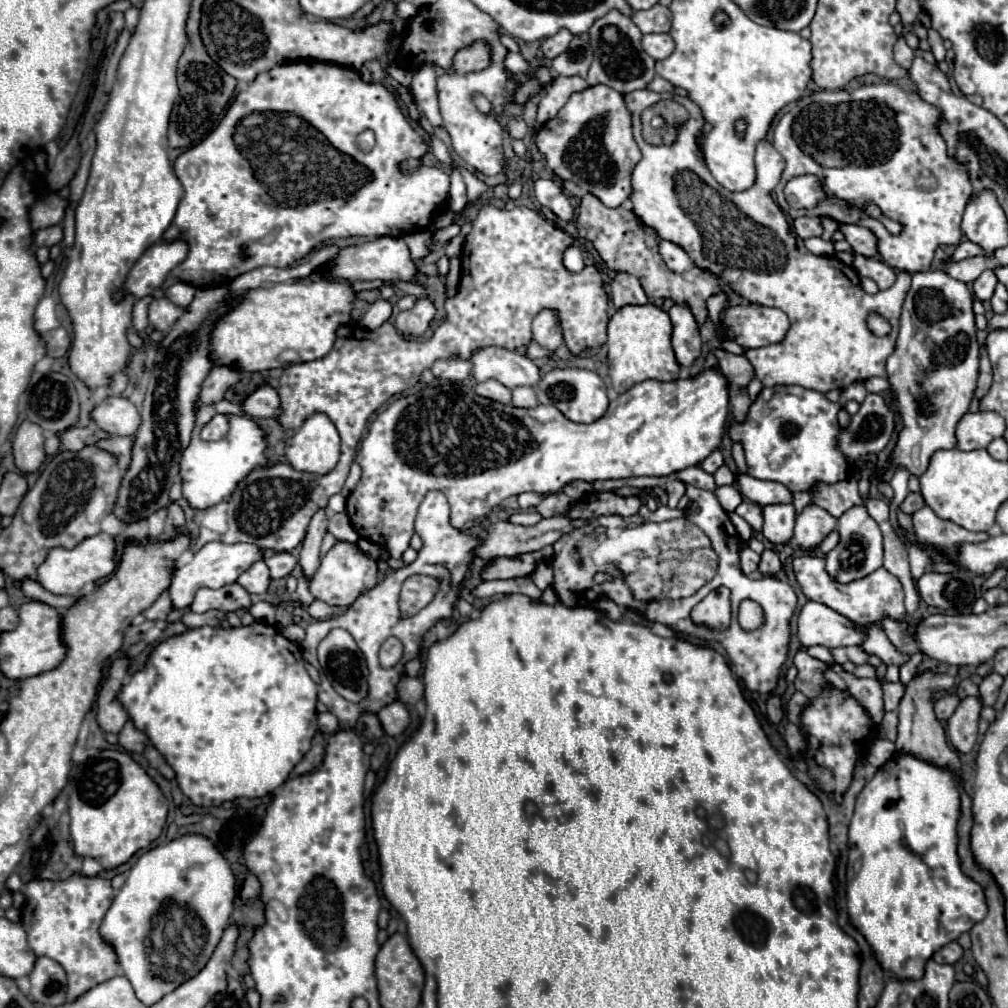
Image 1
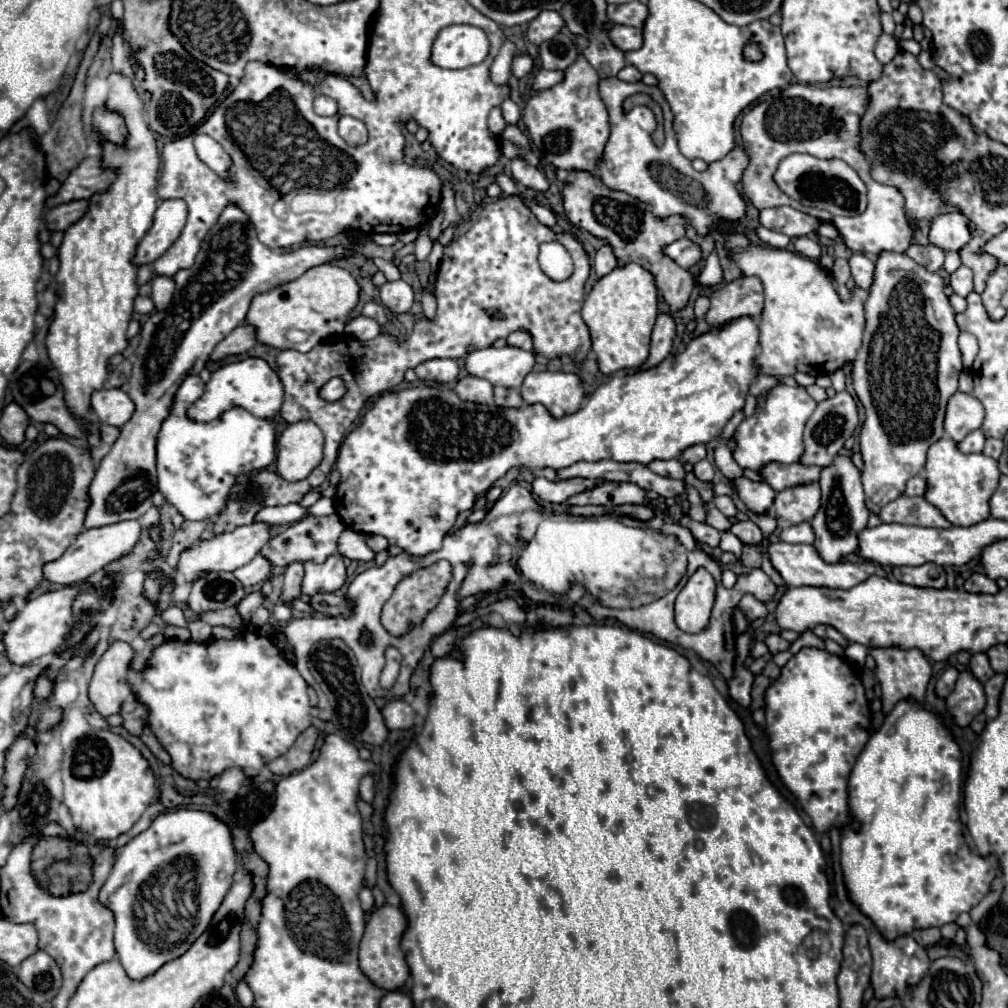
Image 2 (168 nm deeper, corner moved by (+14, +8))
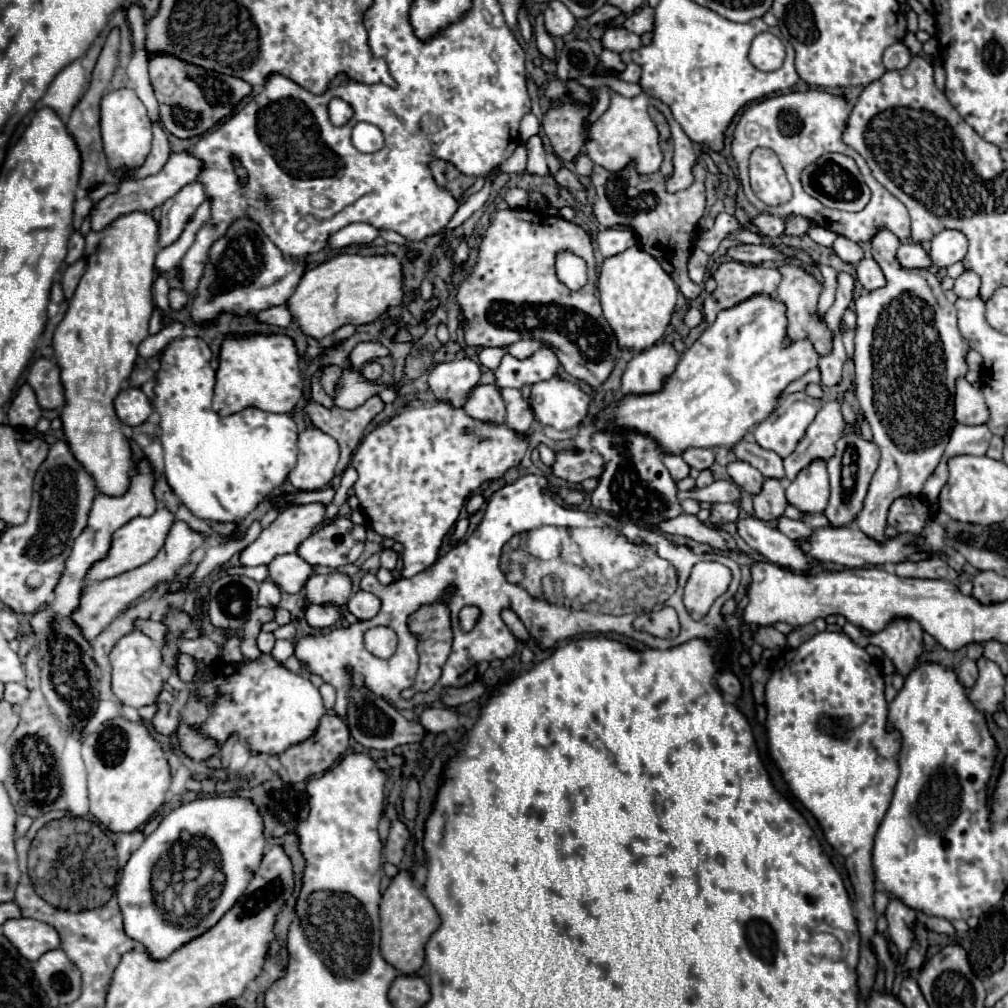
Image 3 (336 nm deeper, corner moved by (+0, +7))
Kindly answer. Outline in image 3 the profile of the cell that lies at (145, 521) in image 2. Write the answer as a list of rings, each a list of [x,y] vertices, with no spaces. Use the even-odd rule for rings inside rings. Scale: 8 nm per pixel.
[[[174,522],[164,548],[158,552],[158,556],[150,562],[146,562],[144,566],[138,566],[134,570],[128,570],[120,576],[108,578],[104,582],[92,584],[92,586],[84,586],[82,598],[80,598],[80,608],[74,612],[74,622],[80,626],[82,634],[92,640],[96,638],[120,612],[124,612],[134,600],[138,600],[142,594],[146,594],[150,588],[154,588],[160,582],[170,582],[176,578],[178,570],[190,560],[190,554],[200,548],[206,542],[206,536],[192,530],[186,522]]]

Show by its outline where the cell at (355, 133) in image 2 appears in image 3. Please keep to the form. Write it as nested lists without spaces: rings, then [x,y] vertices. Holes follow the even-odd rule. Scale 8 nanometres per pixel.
[[[358,122],[352,130],[352,144],[360,152],[378,152],[384,146],[384,136],[376,126],[368,122]]]

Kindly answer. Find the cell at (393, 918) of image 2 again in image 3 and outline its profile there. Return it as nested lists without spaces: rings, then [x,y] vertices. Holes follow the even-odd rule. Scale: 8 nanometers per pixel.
[[[400,870],[392,880],[380,900],[380,922],[382,922],[382,956],[400,974],[414,974],[424,964],[424,946],[428,938],[440,926],[440,918],[428,900],[428,896],[416,888],[414,878],[408,870]]]

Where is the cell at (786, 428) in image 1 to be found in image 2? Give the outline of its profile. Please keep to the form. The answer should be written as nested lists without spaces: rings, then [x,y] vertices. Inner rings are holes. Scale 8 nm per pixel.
[[[776,385],[758,399],[756,411],[736,427],[732,441],[736,443],[734,459],[742,469],[760,471],[768,463],[796,463],[804,455],[804,425],[814,413],[816,401],[806,393],[804,387]]]

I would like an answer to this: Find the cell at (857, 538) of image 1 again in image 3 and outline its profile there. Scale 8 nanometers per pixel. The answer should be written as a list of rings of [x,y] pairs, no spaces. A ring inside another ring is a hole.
[[[850,430],[844,432],[842,438],[836,442],[836,452],[834,456],[828,460],[828,472],[830,472],[830,502],[824,510],[824,514],[828,516],[832,526],[842,526],[850,520],[856,518],[856,514],[862,510],[866,492],[868,492],[868,484],[872,474],[878,468],[878,446],[870,440],[864,440],[862,434],[858,430]]]

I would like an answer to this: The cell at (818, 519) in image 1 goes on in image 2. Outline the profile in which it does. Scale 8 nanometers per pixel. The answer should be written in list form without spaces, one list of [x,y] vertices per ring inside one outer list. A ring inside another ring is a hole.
[[[816,483],[784,489],[774,499],[774,515],[790,525],[810,521],[820,509],[820,487]]]

